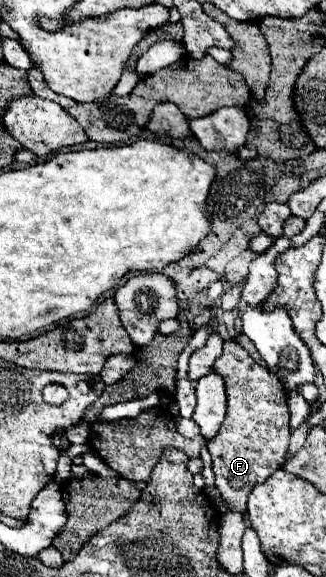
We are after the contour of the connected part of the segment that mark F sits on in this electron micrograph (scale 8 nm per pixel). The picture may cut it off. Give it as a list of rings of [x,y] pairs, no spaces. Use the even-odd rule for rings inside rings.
[[[233,340],[223,344],[223,354],[215,360],[213,368],[223,374],[227,388],[227,418],[221,424],[219,434],[211,438],[207,446],[213,458],[213,472],[217,478],[215,486],[231,512],[245,514],[249,492],[273,476],[273,472],[285,462],[291,434],[285,388],[275,374],[261,368]]]

